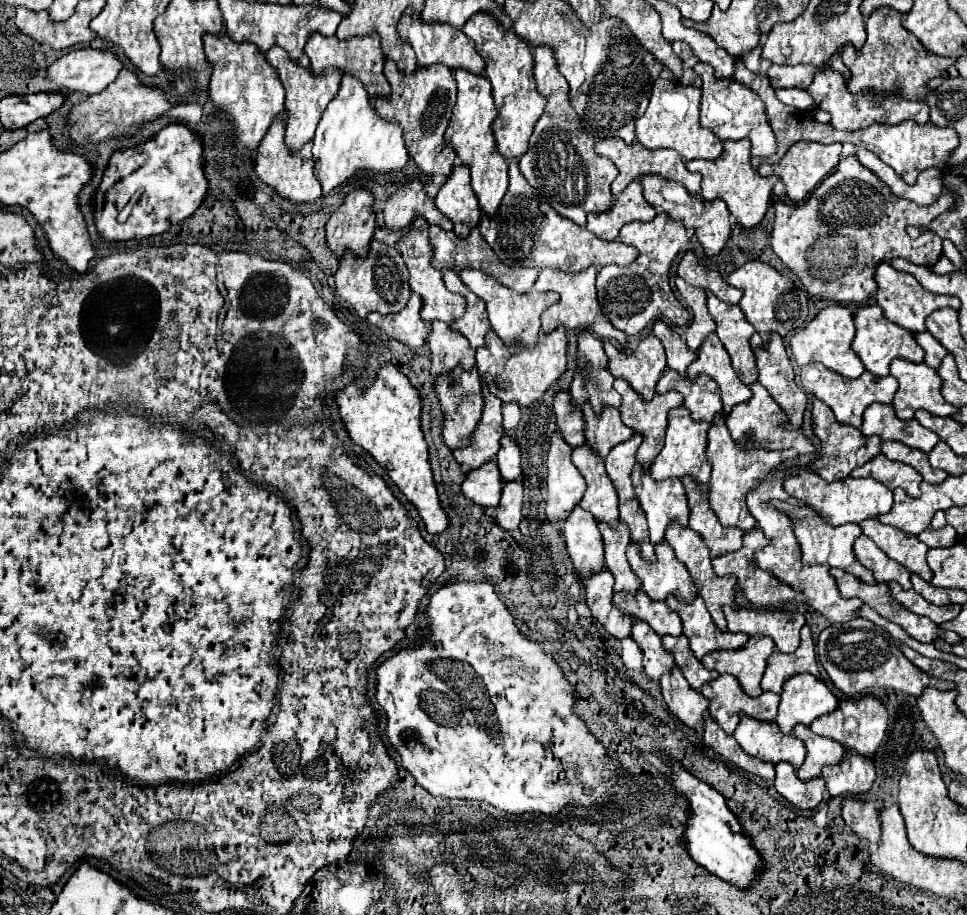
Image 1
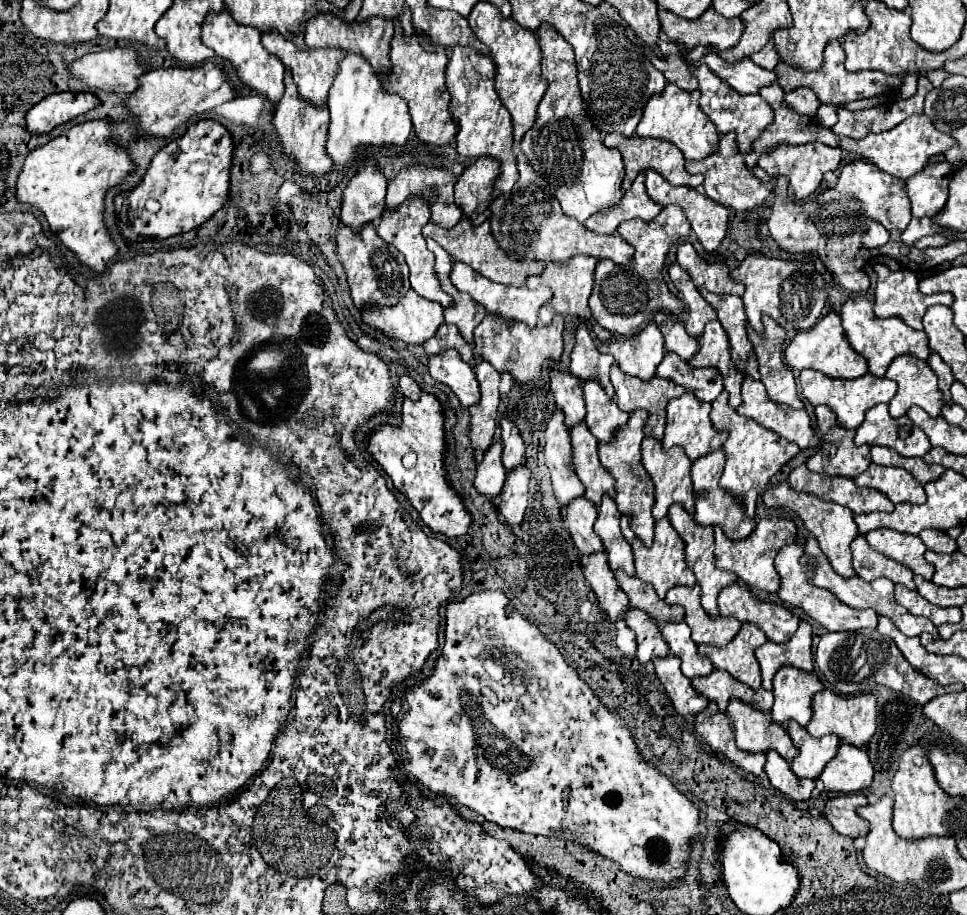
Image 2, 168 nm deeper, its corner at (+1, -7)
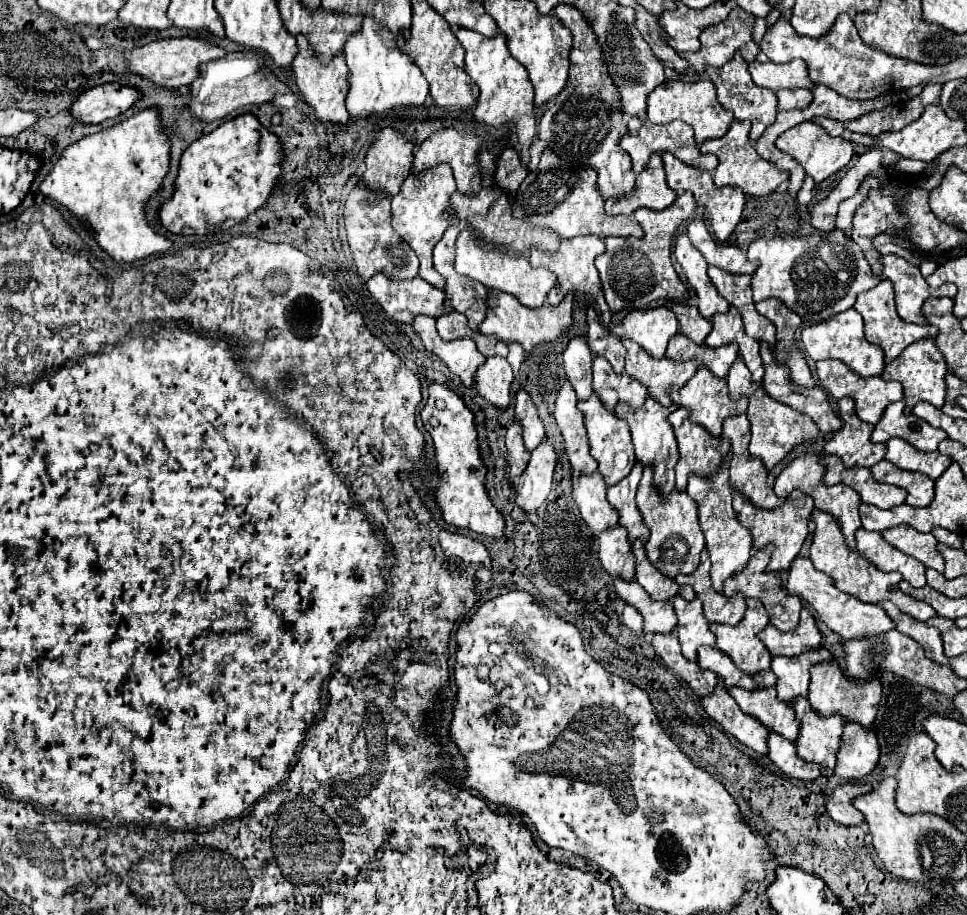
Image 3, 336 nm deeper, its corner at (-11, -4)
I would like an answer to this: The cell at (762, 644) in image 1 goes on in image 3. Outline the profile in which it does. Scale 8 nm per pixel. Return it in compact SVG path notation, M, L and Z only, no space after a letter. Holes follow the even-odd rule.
M745 599L747 611L741 619L741 625L721 625L711 623L711 631L717 637L717 647L727 653L733 663L743 673L757 673L769 669L771 653L765 649L765 643L757 639L757 633L769 623L765 607L757 599Z

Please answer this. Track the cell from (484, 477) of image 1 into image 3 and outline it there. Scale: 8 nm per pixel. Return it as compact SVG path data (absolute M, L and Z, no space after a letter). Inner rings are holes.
M513 421L507 427L505 445L507 445L507 451L509 451L509 467L511 467L509 479L515 479L517 475L521 475L525 471L525 465L529 463L529 451L525 449L519 421Z

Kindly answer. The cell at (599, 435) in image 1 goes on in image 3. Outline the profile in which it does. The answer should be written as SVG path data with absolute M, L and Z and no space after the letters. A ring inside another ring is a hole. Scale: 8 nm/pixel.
M593 357L593 391L601 397L605 407L613 409L619 401L629 403L633 409L641 407L647 397L647 389L641 381L629 377L627 373L617 375L605 357Z

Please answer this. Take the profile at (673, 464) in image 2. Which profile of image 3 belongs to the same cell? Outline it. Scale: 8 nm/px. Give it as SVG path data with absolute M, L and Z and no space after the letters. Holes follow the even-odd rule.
M679 407L669 415L669 423L673 425L675 439L679 443L679 463L677 471L677 489L685 489L689 473L713 475L719 471L725 461L725 453L729 449L729 441L725 437L713 437L705 433L701 425L693 425L689 421L689 409Z

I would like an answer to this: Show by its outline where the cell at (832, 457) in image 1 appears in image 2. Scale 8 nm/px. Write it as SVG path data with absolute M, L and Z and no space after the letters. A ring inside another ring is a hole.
M817 406L815 408L815 418L817 418L817 430L821 432L823 438L823 446L821 452L811 456L807 460L807 468L811 472L823 474L823 476L845 476L845 478L857 478L859 474L863 474L869 464L871 464L871 454L869 454L869 446L855 446L853 444L853 436L855 430L845 430L837 426L837 418L835 414L827 408L827 406Z

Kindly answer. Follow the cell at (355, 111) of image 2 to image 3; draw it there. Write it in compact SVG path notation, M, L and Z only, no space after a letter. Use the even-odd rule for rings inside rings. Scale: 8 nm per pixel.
M365 17L361 29L349 35L345 55L349 67L347 109L353 117L367 117L371 113L391 111L393 107L403 105L423 105L427 101L429 83L425 81L421 69L397 47L395 35L373 17Z

